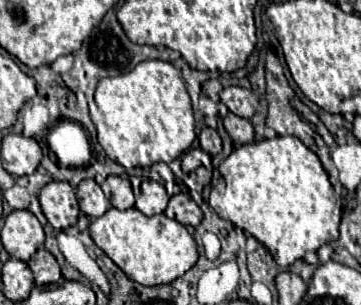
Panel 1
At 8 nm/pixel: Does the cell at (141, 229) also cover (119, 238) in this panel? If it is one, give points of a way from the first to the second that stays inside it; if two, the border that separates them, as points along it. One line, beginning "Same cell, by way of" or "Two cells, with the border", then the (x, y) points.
Same cell, by way of (132, 223)

